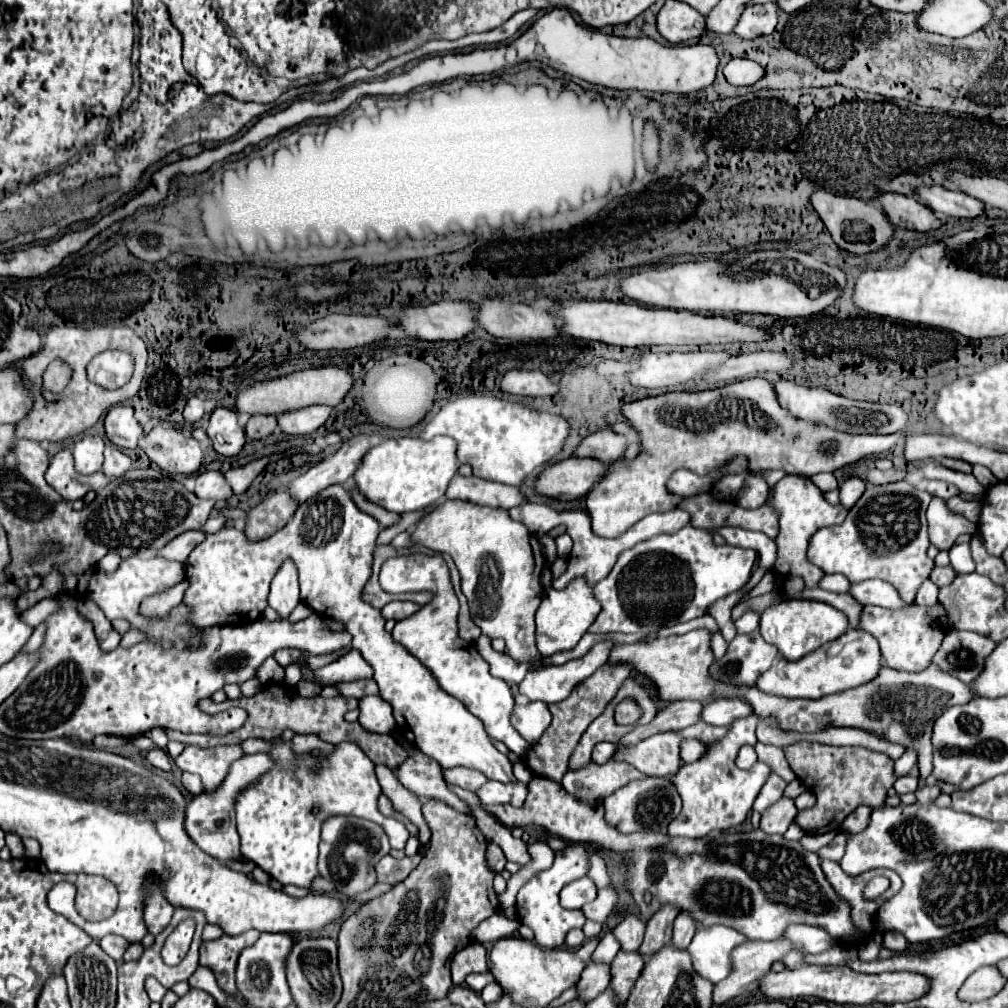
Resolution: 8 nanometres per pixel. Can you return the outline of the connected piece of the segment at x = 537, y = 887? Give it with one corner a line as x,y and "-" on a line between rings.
569,844
563,850
555,852
555,862
549,870
533,876
517,894
517,918
521,924
529,926
535,932
535,942
541,948
559,948
565,942
565,936
573,928
583,928
585,916
581,910
567,910
559,904
559,892
565,884
583,878
589,870
589,852
583,844

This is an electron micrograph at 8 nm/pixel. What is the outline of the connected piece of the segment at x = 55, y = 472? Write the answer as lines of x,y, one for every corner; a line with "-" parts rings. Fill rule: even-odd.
67,448
51,458
45,480
69,502
83,498
89,490
99,492
107,484
107,476
103,476
101,472
95,472
91,476
79,476
73,468
73,454

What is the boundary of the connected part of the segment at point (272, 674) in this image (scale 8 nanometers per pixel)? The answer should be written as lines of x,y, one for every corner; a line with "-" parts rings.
267,658
265,664
261,664
261,668
257,670
255,678
265,686
265,684
273,684
283,680
283,666
277,664
275,658

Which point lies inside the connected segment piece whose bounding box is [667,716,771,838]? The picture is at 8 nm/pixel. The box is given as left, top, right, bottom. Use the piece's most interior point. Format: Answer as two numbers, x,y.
717,795

